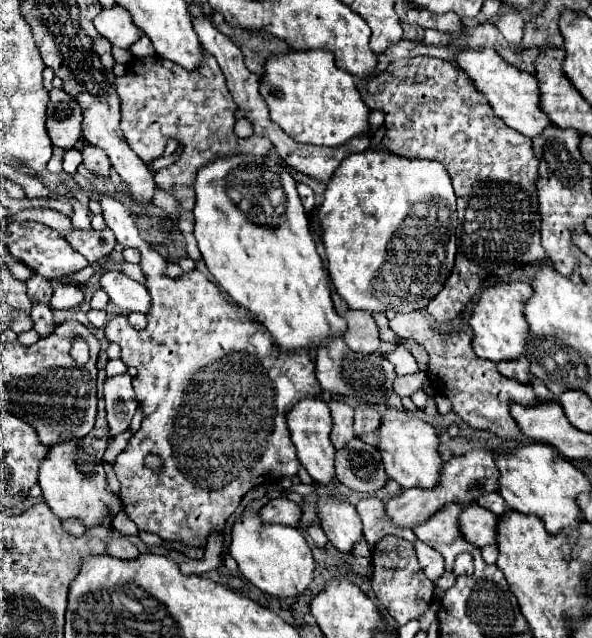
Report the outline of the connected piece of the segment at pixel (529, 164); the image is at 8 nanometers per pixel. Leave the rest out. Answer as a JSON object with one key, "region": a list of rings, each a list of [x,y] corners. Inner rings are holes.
{"region":[[[435,57],[395,59],[377,77],[357,79],[357,91],[369,109],[379,109],[385,115],[387,131],[381,143],[387,151],[405,157],[435,159],[445,165],[453,179],[459,213],[459,247],[447,285],[443,285],[443,291],[439,291],[439,295],[435,295],[435,299],[427,305],[429,315],[433,315],[439,323],[453,321],[479,293],[479,287],[487,277],[503,279],[521,265],[545,259],[539,233],[539,203],[535,197],[539,161],[533,155],[531,139],[507,127],[503,119],[493,113],[487,99],[475,91],[459,67]]]}

